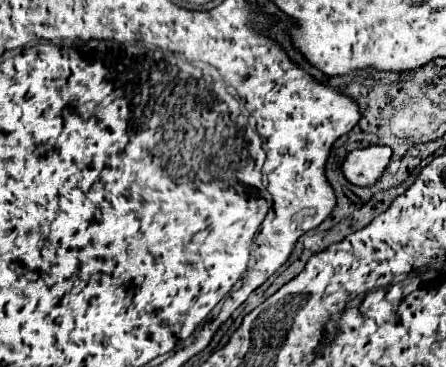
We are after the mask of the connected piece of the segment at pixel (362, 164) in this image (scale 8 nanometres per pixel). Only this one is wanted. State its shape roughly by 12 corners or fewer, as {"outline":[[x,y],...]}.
{"outline":[[390,146],[354,150],[342,164],[348,182],[372,186],[384,174]]}

